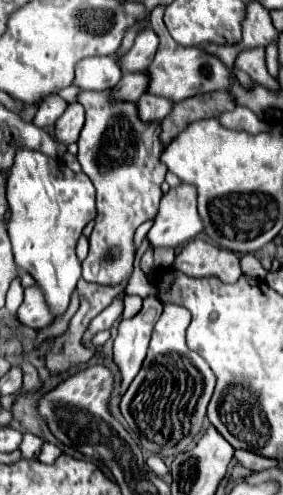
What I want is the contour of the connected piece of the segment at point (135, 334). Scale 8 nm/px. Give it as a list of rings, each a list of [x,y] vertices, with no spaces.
[[[148,296],[144,298],[142,310],[134,318],[122,320],[118,324],[118,336],[114,340],[114,364],[118,366],[120,372],[118,382],[120,396],[126,392],[126,388],[130,386],[130,382],[134,380],[144,362],[150,332],[156,320],[160,318],[160,312],[162,312],[160,300],[156,296]]]

